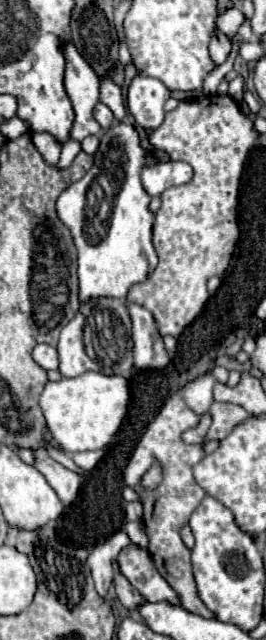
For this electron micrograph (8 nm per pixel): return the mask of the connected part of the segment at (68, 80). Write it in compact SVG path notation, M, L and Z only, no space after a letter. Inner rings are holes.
M70 39L62 41L62 55L66 57L66 71L64 71L64 87L74 105L74 127L72 139L82 141L88 135L102 133L100 125L92 117L92 109L98 103L98 75L90 69L90 63L74 49Z

